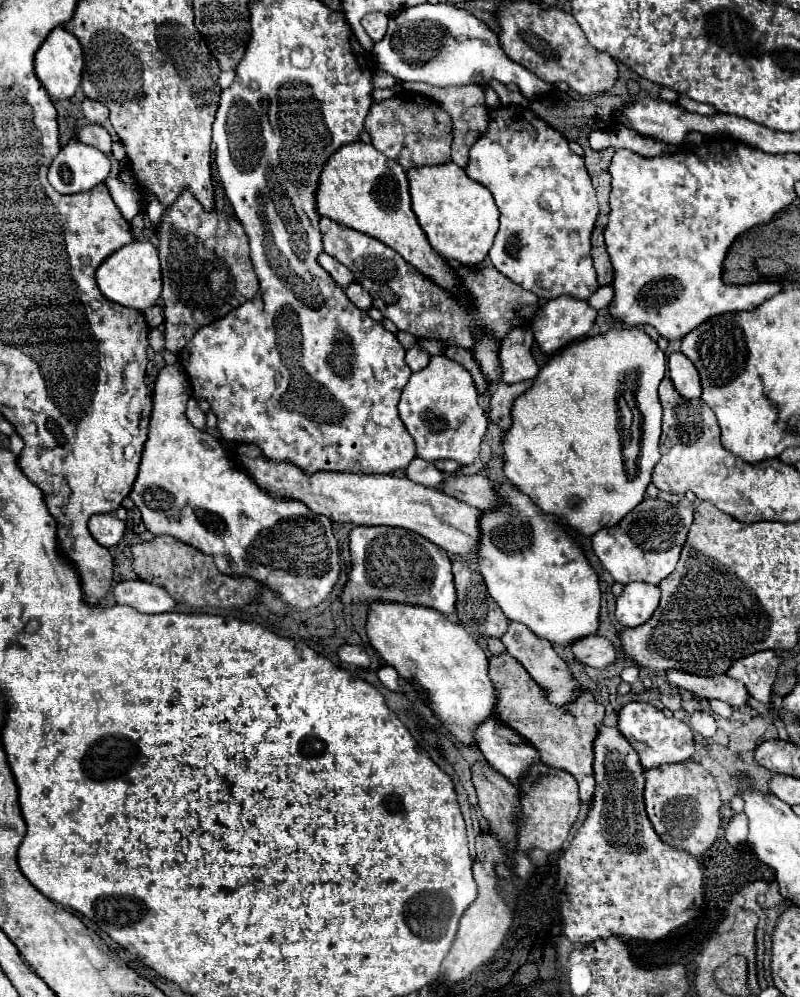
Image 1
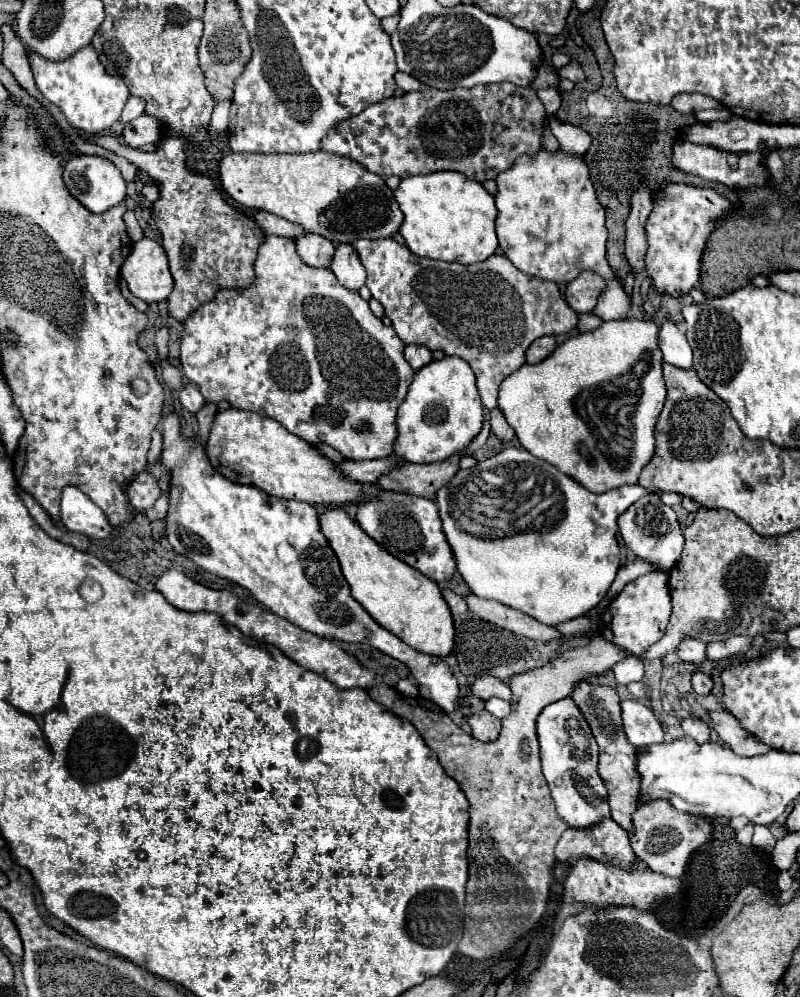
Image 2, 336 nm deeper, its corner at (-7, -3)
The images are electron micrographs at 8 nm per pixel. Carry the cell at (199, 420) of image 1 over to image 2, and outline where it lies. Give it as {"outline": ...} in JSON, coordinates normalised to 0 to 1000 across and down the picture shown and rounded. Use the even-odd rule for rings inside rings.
{"outline":[[[235,384],[235,386],[230,386],[230,388],[225,390],[223,400],[225,400],[228,408],[235,410],[238,414],[245,414],[245,412],[250,412],[250,410],[258,406],[258,402],[255,402],[255,398],[250,396],[248,388],[240,386],[240,384]]]}

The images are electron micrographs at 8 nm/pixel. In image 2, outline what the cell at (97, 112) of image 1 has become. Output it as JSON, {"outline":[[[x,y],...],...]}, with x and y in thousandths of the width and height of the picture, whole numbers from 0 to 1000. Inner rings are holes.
{"outline":[[[163,97],[153,109],[153,115],[150,115],[150,121],[153,123],[160,123],[165,119],[170,119],[175,113],[180,113],[180,99],[175,97]]]}

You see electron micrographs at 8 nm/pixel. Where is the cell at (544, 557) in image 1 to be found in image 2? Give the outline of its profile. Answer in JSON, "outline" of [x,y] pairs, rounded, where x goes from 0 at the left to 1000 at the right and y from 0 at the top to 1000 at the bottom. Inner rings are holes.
{"outline":[[[635,448],[635,450],[625,452],[623,456],[608,460],[603,464],[595,464],[595,468],[590,468],[590,470],[575,470],[568,476],[568,480],[548,492],[545,505],[548,505],[548,511],[550,511],[553,525],[555,525],[558,541],[563,545],[563,549],[568,553],[568,559],[570,559],[570,565],[573,565],[573,573],[580,579],[580,583],[585,585],[585,589],[593,597],[600,597],[603,601],[623,603],[623,605],[635,607],[640,611],[650,611],[653,615],[673,621],[675,625],[700,627],[705,623],[733,617],[738,611],[743,611],[760,597],[760,591],[763,591],[763,587],[770,579],[773,567],[775,567],[775,553],[773,553],[773,543],[770,543],[770,535],[773,535],[770,521],[773,521],[775,515],[780,515],[790,505],[795,505],[805,496],[813,496],[813,492],[810,490],[805,492],[805,488],[800,488],[800,486],[780,486],[780,488],[773,488],[773,490],[765,490],[765,492],[758,492],[758,494],[750,494],[750,496],[738,494],[735,490],[730,490],[728,486],[715,482],[710,476],[703,476],[700,472],[695,472],[695,468],[690,468],[688,464],[680,464],[680,462],[670,460],[668,456],[663,456],[655,450]],[[640,519],[648,519],[648,523],[643,525]]]}

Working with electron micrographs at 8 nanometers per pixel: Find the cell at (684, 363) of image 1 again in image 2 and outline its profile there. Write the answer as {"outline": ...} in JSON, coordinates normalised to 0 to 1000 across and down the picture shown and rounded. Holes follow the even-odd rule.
{"outline":[[[840,322],[828,324],[823,342],[825,342],[825,350],[830,354],[833,364],[858,370],[858,372],[865,370],[865,350],[863,350],[855,334],[845,328],[845,324],[840,324]]]}

